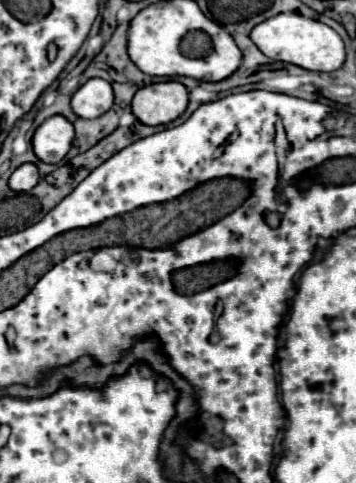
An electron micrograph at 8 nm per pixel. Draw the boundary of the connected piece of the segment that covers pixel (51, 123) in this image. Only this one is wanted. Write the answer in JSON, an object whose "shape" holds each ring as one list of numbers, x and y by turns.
{"shape":[[64,115,46,119,34,133,34,153,44,163,60,163,74,141,74,127]]}

